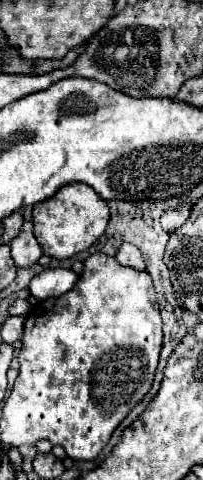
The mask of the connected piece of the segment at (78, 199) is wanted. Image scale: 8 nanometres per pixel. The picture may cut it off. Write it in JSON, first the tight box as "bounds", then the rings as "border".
{"bounds":[33,182,109,260],"border":[[[73,182],[63,186],[53,198],[33,208],[33,224],[33,234],[43,246],[43,252],[47,256],[65,260],[75,256],[77,252],[87,250],[99,240],[99,236],[105,232],[109,224],[109,206],[103,198],[97,196],[93,188],[81,182]]]}

